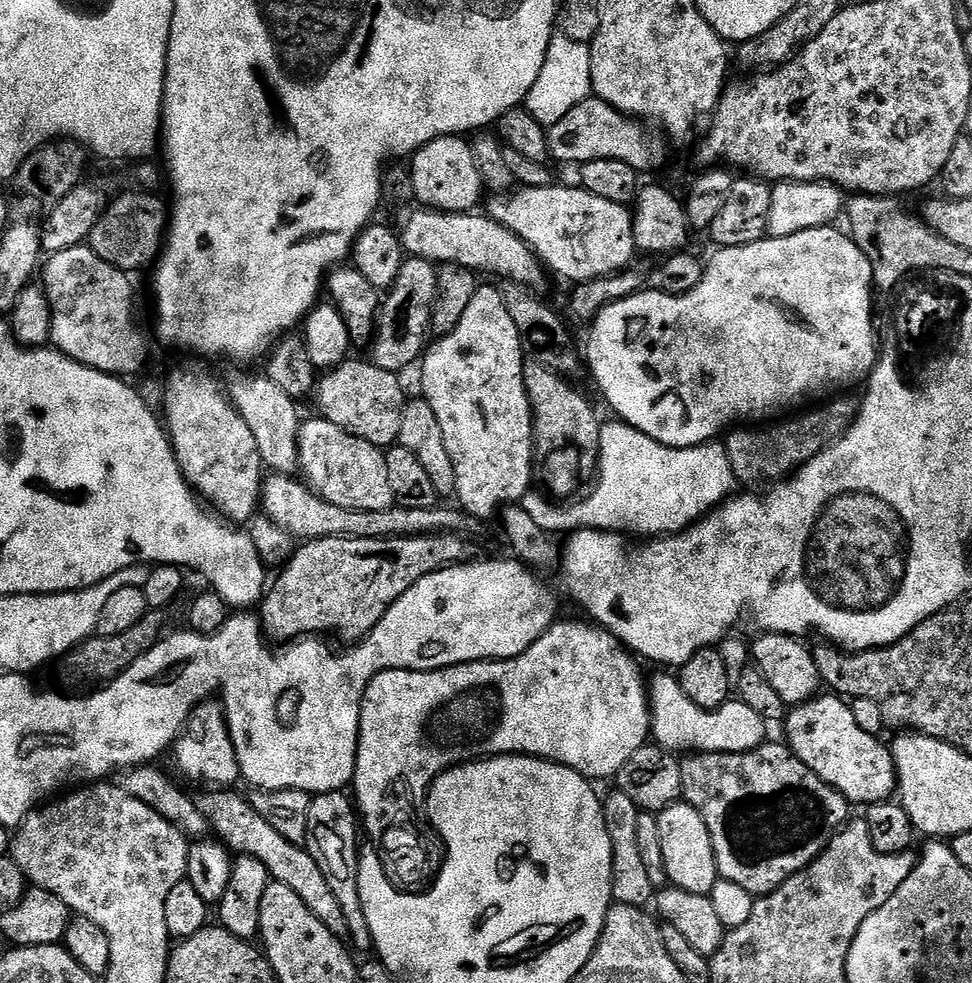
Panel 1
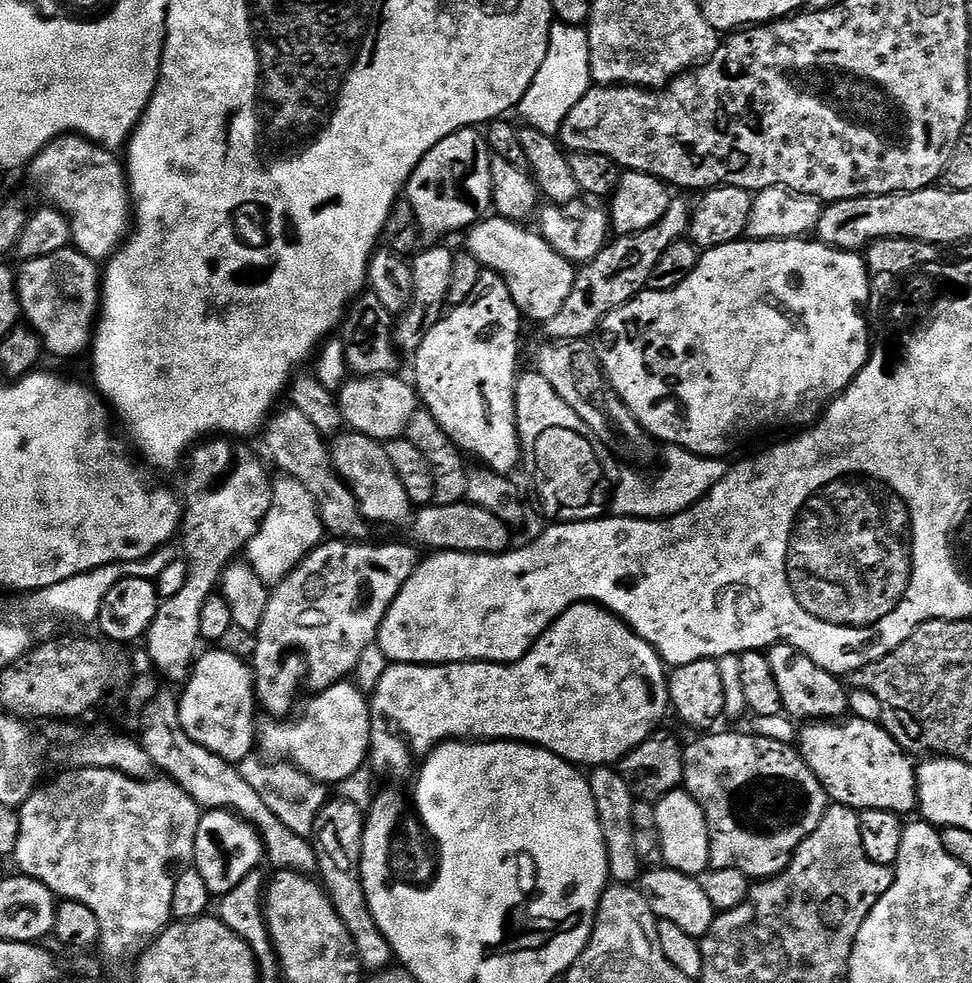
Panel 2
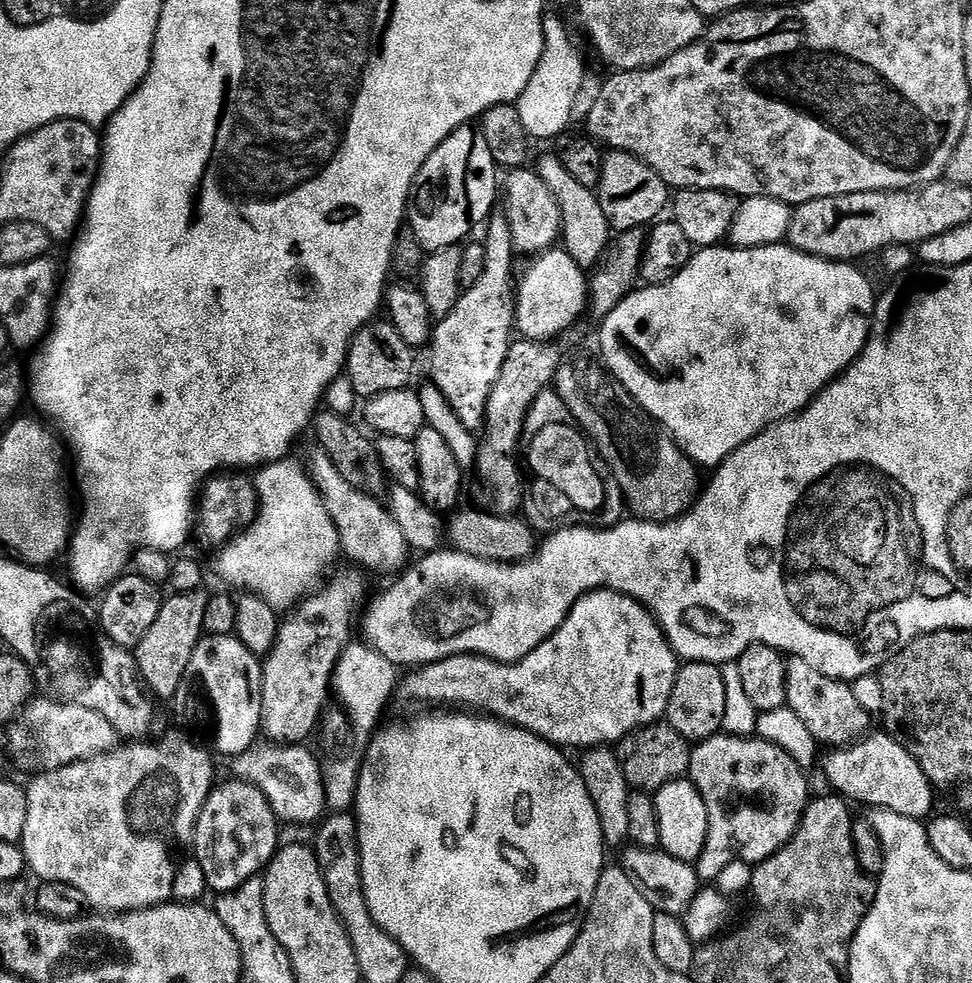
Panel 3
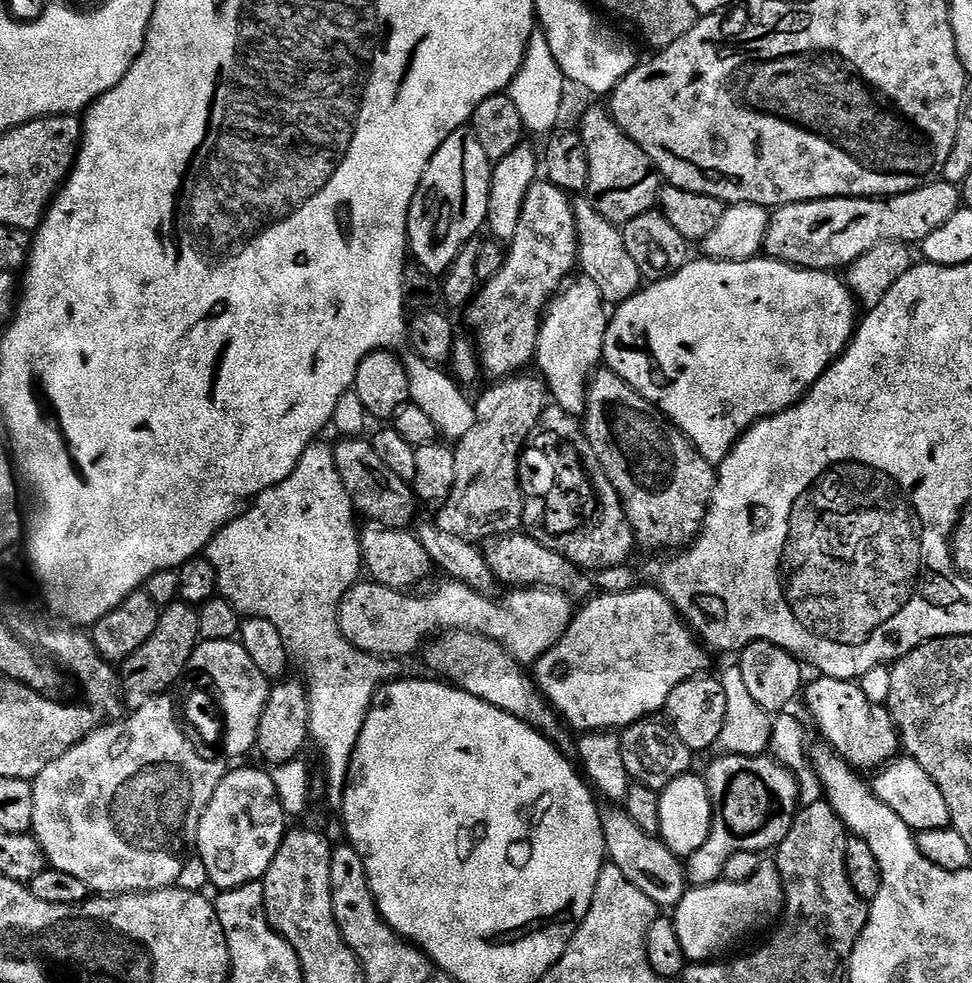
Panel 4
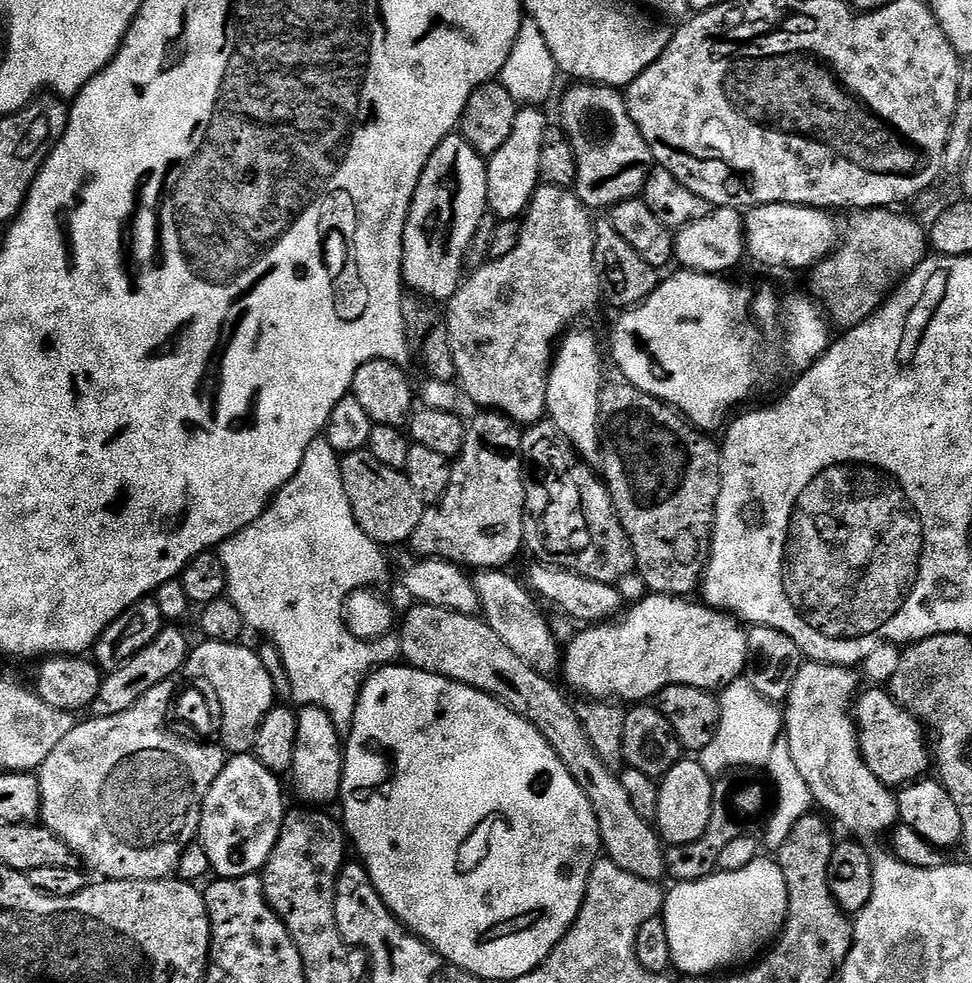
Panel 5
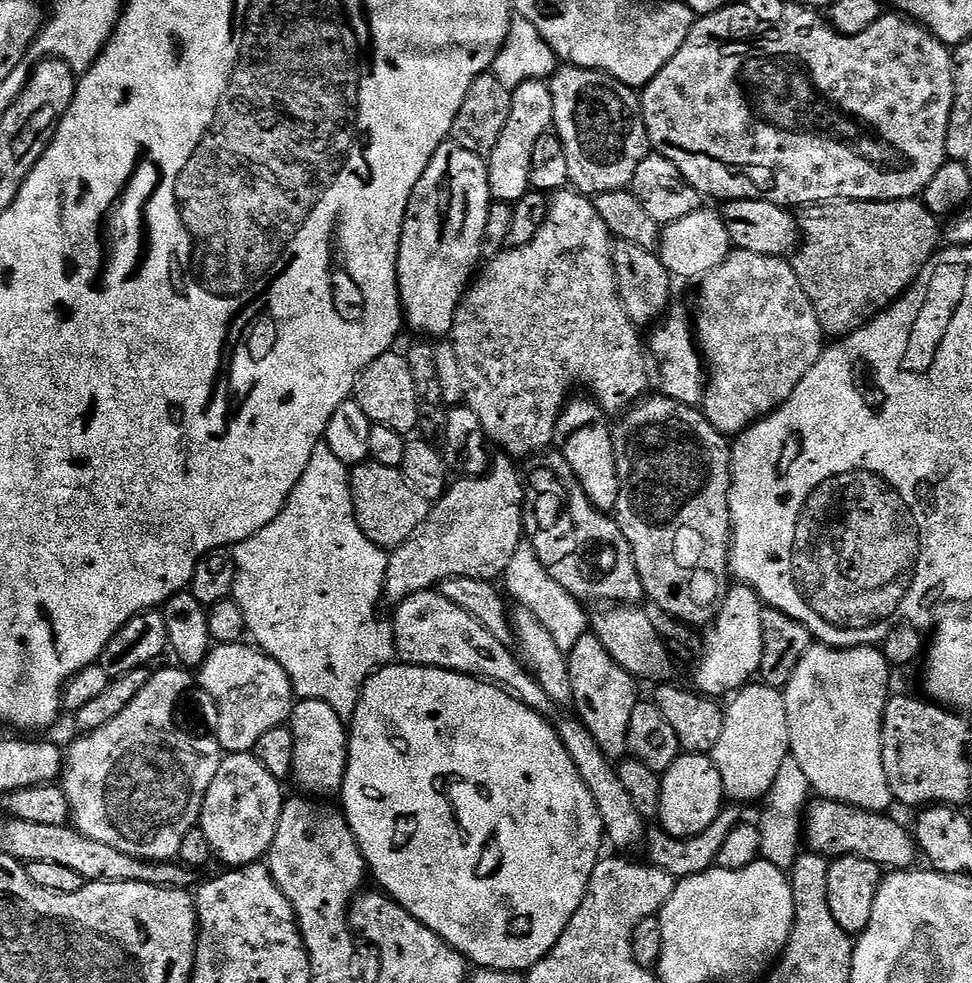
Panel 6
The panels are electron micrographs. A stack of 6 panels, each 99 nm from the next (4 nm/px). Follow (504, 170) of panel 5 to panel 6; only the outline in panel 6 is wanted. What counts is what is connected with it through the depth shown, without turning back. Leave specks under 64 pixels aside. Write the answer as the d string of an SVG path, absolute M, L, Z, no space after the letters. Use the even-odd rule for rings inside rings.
M545 81L522 82L522 86L512 89L510 118L506 118L506 127L502 129L502 138L498 138L498 146L494 146L486 158L493 201L515 205L530 191L530 157L534 154L538 138L552 128L553 118L554 98L551 87Z

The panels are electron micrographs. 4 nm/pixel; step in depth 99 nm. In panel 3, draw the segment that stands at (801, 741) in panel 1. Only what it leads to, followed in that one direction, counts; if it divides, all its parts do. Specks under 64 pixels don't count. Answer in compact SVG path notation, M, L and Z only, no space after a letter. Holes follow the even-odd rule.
M869 734L863 740L829 751L827 755L825 760L823 757L822 768L824 764L824 776L832 783L831 791L853 805L869 804L869 809L890 810L917 822L927 821L933 815L933 784L926 778L922 766L893 736Z

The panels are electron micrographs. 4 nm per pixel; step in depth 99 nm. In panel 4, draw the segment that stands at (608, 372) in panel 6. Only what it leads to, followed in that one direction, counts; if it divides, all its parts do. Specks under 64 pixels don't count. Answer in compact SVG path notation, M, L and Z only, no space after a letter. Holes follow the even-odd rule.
M547 182L532 184L522 206L522 218L518 218L518 234L507 245L508 257L502 270L486 281L467 305L468 324L476 331L474 344L480 353L480 367L492 378L523 373L527 369L524 367L536 359L540 321L552 297L561 291L578 264L572 205L569 193L558 186Z

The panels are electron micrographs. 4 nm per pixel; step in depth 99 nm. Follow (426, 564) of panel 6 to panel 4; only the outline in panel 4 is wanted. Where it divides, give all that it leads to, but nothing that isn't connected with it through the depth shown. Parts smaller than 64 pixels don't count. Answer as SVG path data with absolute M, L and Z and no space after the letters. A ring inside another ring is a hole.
M517 374L497 379L481 394L480 400L475 401L474 427L454 448L454 490L446 506L438 510L438 523L442 530L446 530L446 534L458 534L473 542L487 542L497 536L509 536L511 532L521 531L526 488L523 483L520 485L520 455L523 454L524 448L526 452L526 445L532 433L536 431L540 416L550 404L548 385L539 375L528 375Z

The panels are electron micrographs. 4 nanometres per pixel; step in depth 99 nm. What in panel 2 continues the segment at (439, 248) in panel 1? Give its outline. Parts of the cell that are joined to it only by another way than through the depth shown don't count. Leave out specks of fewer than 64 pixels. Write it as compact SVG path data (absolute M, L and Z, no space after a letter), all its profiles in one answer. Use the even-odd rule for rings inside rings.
M492 214L481 220L479 224L473 224L471 228L467 229L467 236L467 252L477 260L481 269L496 272L504 279L514 302L520 308L521 317L528 319L529 316L532 320L546 322L550 318L554 318L554 314L558 314L558 310L562 310L566 298L570 298L570 294L574 290L577 269L571 260L562 258L562 254L558 254L558 250L554 250L554 246L550 246L550 242L546 242L539 231L532 229L531 232L523 223Z

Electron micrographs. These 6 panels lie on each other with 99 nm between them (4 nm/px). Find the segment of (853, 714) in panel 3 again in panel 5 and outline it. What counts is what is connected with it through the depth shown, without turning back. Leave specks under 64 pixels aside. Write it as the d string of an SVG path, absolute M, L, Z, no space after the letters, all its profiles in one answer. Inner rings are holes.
M872 686L869 689L869 692L861 691L854 704L860 752L864 755L866 766L870 766L878 782L893 790L899 790L906 784L913 784L916 780L925 779L933 767L934 752L930 747L924 725L916 715L908 712L892 697L891 691L880 686Z

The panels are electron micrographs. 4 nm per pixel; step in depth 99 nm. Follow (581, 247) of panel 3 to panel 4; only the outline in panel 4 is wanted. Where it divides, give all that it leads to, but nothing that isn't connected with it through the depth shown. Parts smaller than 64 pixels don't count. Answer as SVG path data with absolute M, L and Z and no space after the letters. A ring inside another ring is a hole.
M580 198L572 205L576 219L576 233L578 234L578 268L583 275L598 286L605 302L612 306L619 306L629 300L642 287L642 277L634 258L626 250L624 233L617 225L612 224L598 210L594 210L592 201Z

